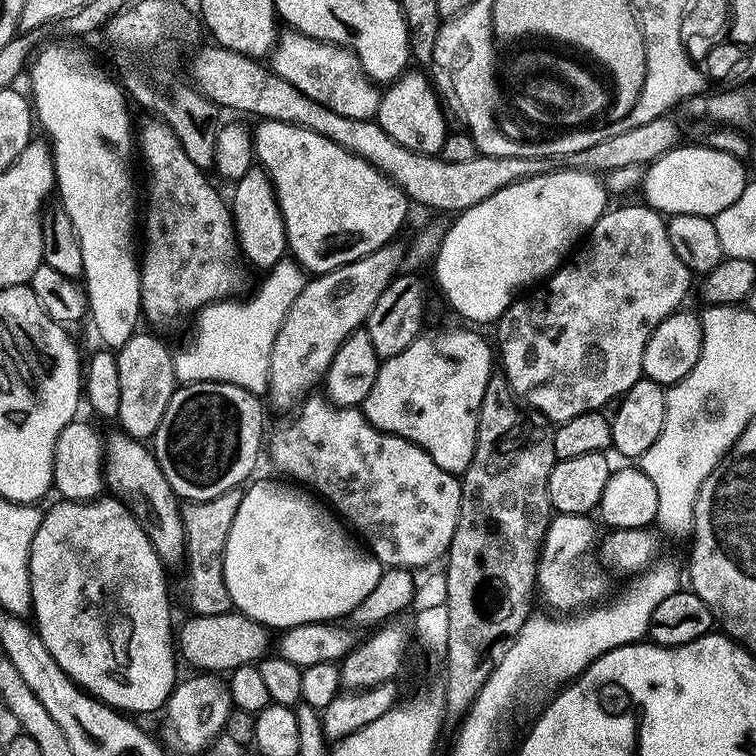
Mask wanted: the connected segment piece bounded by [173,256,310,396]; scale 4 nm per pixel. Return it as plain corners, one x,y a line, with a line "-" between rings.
285,256
275,266
267,271
267,276
262,288
250,299
229,298
216,301
200,309
195,315
196,330
194,340
190,341
184,348
177,349
173,355
175,362
175,374
179,383
196,383
198,381
222,381
228,385
241,386
247,392
256,395
265,395
268,391
270,355
273,354
274,340
278,331
282,328
286,314
298,294
305,289
309,282
309,275
304,271
296,260

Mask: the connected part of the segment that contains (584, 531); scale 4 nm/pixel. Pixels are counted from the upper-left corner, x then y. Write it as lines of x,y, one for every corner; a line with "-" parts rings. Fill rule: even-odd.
556,514
548,525
548,533
544,536
538,557
538,592
539,595
541,592
545,602
550,607
557,608
560,614
568,614
605,599
604,591
608,588
609,577
602,571
599,563
592,564
594,549
588,545
588,542
598,542
596,529
597,525
594,522
586,522
586,514

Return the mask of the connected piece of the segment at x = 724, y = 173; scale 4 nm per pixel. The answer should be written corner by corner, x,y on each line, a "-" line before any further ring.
700,142
686,144
671,148
643,169
643,203
661,214
698,214
715,218
730,206
730,202
738,199
744,185
749,183
750,176
744,173
745,161

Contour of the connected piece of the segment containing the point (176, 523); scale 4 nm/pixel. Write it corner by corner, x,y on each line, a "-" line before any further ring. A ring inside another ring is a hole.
123,430
115,431
104,440
104,476
107,491
128,507
128,511
150,538
161,561
183,561
186,556
184,523
180,513
182,504
176,491
172,489
170,482
166,482
166,474
162,474
162,466
156,460
155,451
145,441
135,440

